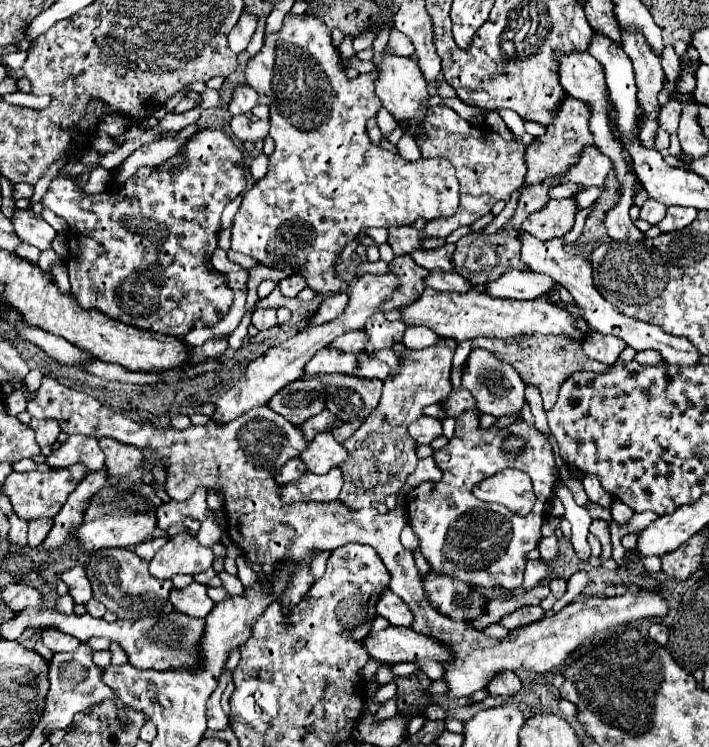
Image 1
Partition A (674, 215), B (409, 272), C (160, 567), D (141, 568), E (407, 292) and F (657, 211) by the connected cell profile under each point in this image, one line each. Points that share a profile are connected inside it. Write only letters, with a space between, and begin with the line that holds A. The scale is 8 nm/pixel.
A
B E
C
D
F

